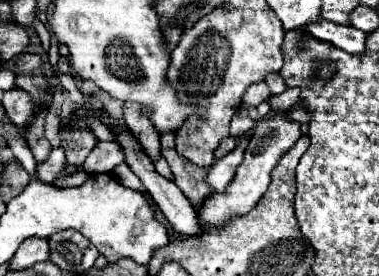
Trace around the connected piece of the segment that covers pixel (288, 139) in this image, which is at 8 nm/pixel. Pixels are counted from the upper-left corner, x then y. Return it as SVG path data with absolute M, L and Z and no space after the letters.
M279 110L279 112L273 112L271 118L265 118L265 120L259 120L257 126L253 128L251 132L251 138L249 138L249 146L245 150L245 156L243 156L243 162L241 166L237 168L237 176L233 178L233 182L227 186L227 192L223 194L211 194L207 198L207 202L203 202L201 210L199 212L199 220L203 224L203 228L207 226L221 226L227 218L231 216L241 216L245 212L249 212L257 202L259 198L265 194L269 182L271 182L271 170L279 164L281 156L293 148L293 144L301 138L301 124L291 120L289 118L289 112L287 110Z

